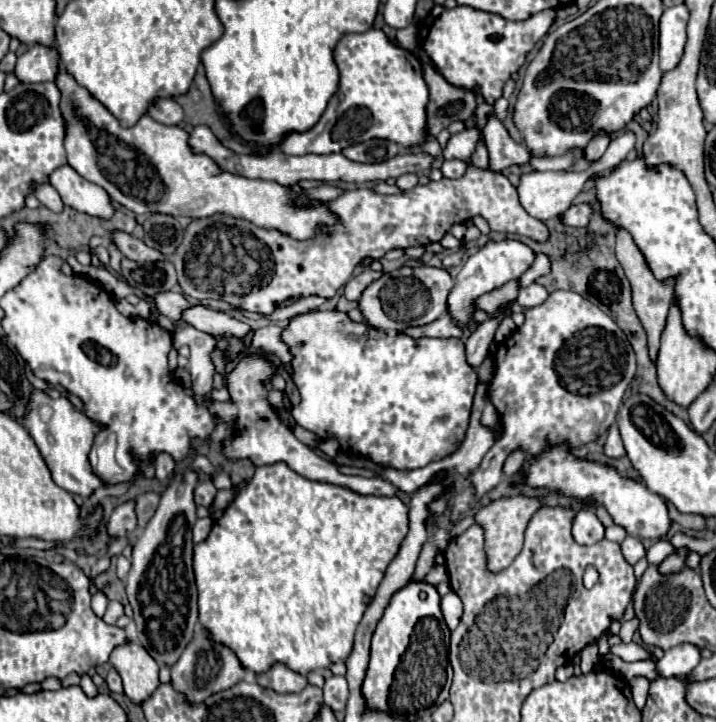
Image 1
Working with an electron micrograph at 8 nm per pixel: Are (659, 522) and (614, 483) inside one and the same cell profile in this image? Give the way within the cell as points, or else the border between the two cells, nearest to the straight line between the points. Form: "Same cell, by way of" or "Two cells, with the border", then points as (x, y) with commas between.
Same cell, by way of (634, 504)

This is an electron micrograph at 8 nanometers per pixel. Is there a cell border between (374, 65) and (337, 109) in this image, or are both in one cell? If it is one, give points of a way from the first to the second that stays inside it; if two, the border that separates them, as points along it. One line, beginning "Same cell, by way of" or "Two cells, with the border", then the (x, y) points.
Same cell, by way of (354, 82), (352, 95)

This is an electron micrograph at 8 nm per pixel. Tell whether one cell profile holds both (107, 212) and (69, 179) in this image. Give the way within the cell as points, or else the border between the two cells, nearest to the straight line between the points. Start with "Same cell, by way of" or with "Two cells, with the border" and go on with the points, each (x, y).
Same cell, by way of (86, 195)

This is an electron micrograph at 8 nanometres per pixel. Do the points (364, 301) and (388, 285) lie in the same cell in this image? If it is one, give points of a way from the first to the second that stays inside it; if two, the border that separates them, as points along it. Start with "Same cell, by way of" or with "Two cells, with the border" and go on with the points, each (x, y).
Same cell, by way of (365, 299), (380, 283)

